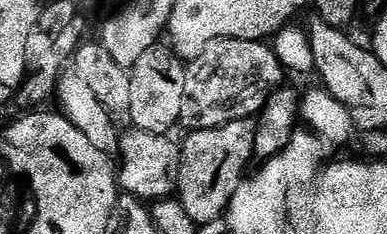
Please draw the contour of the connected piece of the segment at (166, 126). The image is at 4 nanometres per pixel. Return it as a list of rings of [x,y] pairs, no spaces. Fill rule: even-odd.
[[[156,44],[151,46],[137,60],[137,64],[129,67],[131,76],[131,87],[129,88],[129,104],[127,110],[131,114],[130,125],[136,130],[153,132],[154,134],[170,135],[171,129],[178,127],[181,114],[181,100],[184,97],[186,78],[185,62],[172,52],[166,45]]]

